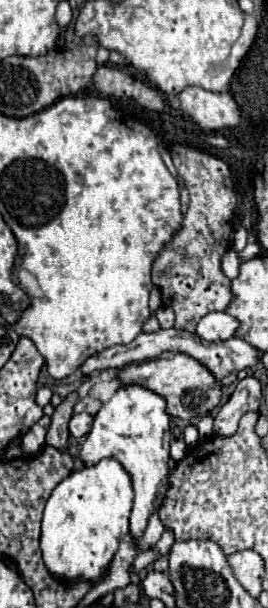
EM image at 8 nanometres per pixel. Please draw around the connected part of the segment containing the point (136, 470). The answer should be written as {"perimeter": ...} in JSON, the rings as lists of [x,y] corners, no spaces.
{"perimeter":[[[121,384],[115,396],[101,406],[93,418],[93,428],[81,446],[81,458],[87,466],[97,464],[103,458],[117,458],[129,472],[135,490],[135,504],[131,510],[131,534],[139,538],[147,526],[149,516],[165,498],[167,462],[171,442],[171,416],[167,414],[167,402],[163,396],[137,384]]]}

